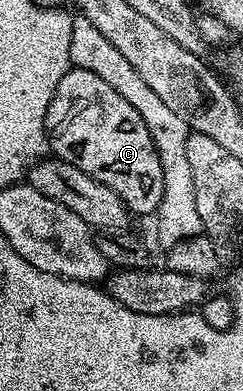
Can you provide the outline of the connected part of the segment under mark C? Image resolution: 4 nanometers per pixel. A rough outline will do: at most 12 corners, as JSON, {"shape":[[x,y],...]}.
{"shape":[[65,74],[48,150],[134,216],[163,197],[143,117],[103,77]]}

